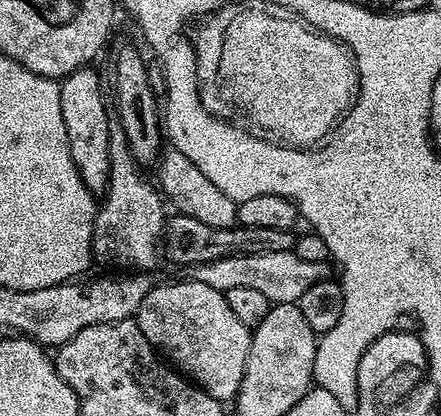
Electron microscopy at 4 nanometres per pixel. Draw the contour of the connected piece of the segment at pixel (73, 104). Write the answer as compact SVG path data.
M91 66L80 67L64 76L60 83L62 121L68 134L68 148L74 165L80 170L86 189L103 193L110 177L110 137L108 136L109 104L104 104L104 91L100 88L100 75Z

